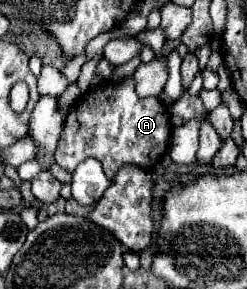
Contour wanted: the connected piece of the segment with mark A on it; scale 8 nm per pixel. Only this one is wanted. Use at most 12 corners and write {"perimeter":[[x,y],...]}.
{"perimeter":[[132,78],[104,82],[70,110],[56,162],[98,158],[106,176],[152,168],[170,112]]}

